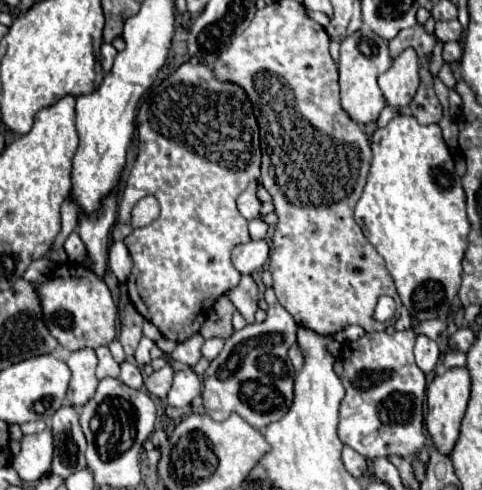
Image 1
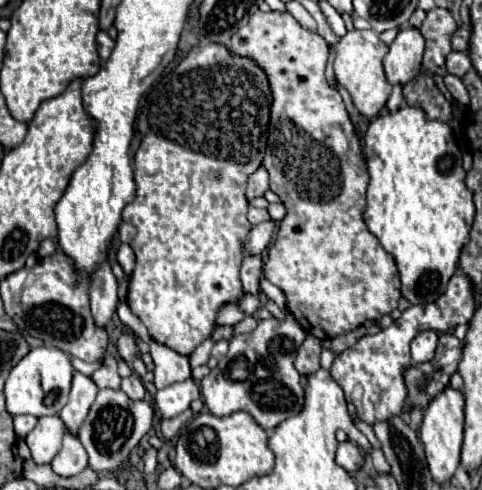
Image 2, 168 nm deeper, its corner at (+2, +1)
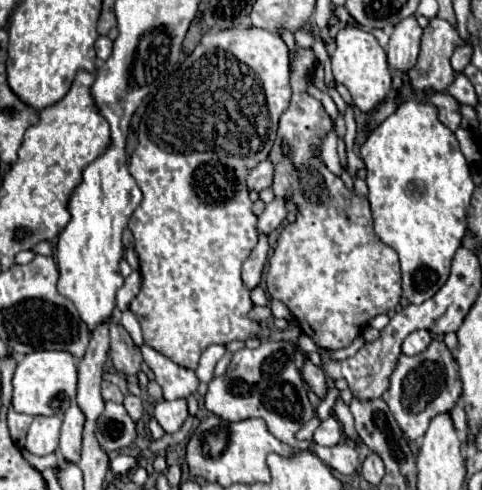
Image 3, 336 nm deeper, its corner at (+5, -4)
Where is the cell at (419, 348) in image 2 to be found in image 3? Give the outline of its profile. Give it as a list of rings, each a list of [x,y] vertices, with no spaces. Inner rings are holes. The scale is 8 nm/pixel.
[[[415,330],[403,340],[403,354],[415,356],[423,352],[429,346],[429,342],[431,342],[431,334],[427,330]]]

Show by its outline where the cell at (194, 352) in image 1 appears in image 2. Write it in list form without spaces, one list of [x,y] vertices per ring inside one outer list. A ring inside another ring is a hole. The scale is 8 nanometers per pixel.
[[[210,339],[202,341],[202,343],[200,343],[200,345],[194,349],[194,353],[188,357],[188,359],[190,359],[190,367],[204,365],[204,363],[208,361],[208,355],[210,355],[210,349],[212,349],[212,345],[214,345],[214,341],[210,341]]]

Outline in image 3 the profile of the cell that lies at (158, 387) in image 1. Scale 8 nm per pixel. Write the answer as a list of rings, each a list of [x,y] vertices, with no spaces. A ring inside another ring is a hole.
[[[147,344],[141,346],[141,354],[143,354],[143,362],[153,370],[157,384],[163,388],[165,400],[187,398],[197,392],[199,380],[193,370],[171,362],[167,356],[163,356],[161,352],[153,350]]]

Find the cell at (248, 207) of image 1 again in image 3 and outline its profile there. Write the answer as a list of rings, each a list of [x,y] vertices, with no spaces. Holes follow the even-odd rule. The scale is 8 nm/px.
[[[263,160],[259,162],[247,176],[247,186],[251,190],[257,190],[261,192],[263,188],[271,188],[271,182],[273,182],[273,174],[275,174],[275,168],[273,168],[273,162],[271,160]]]

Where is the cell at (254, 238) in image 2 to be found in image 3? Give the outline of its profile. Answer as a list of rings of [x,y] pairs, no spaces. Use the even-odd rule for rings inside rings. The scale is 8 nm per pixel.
[[[273,198],[267,208],[263,210],[263,214],[259,216],[259,232],[273,232],[275,228],[279,228],[279,224],[285,220],[287,216],[287,198]]]

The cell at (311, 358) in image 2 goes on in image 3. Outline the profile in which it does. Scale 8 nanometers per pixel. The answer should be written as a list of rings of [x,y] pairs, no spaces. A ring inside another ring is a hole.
[[[305,358],[305,366],[303,366],[303,378],[307,380],[307,384],[309,384],[309,388],[317,394],[317,398],[325,398],[325,394],[327,394],[327,378],[325,378],[325,372],[319,368],[319,366],[315,366],[315,364],[311,364],[309,362],[309,358]]]

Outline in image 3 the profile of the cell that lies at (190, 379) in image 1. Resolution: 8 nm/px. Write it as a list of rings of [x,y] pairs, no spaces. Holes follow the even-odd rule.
[[[161,400],[161,402],[157,402],[153,416],[157,418],[159,426],[167,434],[173,434],[173,432],[177,432],[183,426],[185,418],[189,416],[187,414],[187,402],[185,400],[173,400],[173,402]]]

